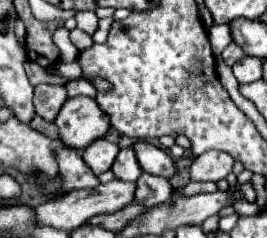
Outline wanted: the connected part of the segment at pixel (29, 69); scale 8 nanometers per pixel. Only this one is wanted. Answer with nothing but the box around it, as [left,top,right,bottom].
[24,61,68,87]

